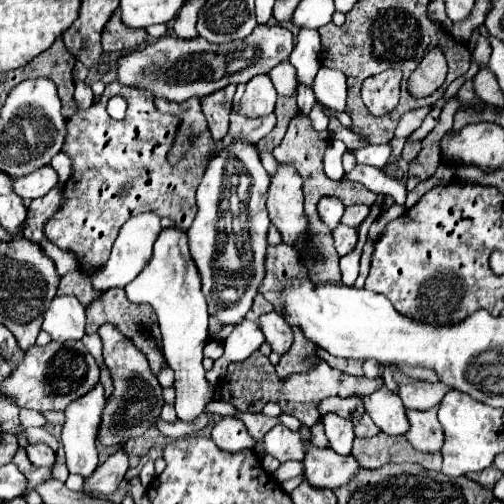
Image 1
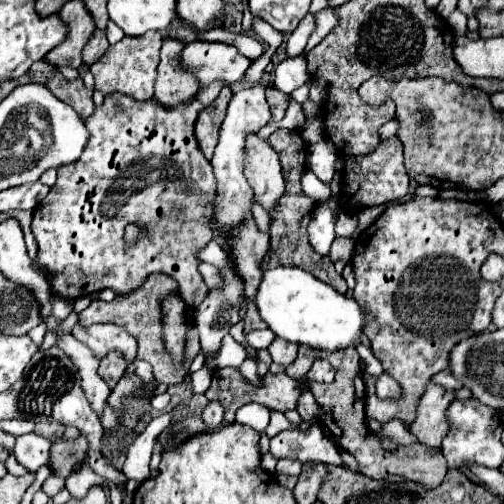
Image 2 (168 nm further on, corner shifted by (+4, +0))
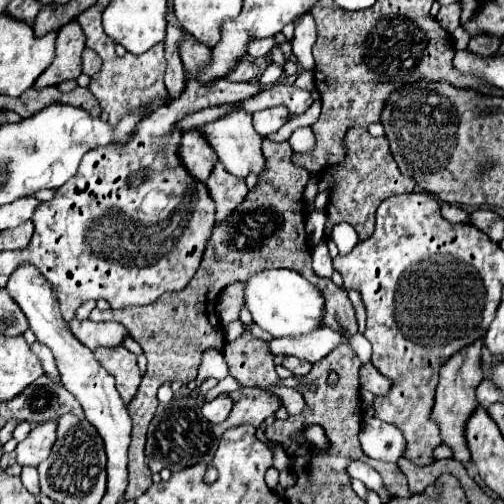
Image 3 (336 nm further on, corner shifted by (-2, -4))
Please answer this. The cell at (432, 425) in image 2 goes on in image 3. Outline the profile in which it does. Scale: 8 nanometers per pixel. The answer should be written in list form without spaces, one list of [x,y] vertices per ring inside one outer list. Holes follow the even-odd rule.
[[[478,339],[472,345],[460,349],[454,353],[440,369],[440,383],[436,389],[436,405],[432,409],[432,419],[440,421],[440,433],[444,437],[444,443],[454,451],[454,459],[468,465],[470,453],[464,443],[464,425],[468,417],[472,415],[472,409],[476,409],[476,387],[484,379],[482,375],[482,345],[484,341]]]

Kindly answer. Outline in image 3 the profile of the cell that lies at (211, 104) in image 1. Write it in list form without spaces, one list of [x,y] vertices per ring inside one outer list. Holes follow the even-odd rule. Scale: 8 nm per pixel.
[[[196,129],[186,131],[182,135],[180,147],[178,147],[178,157],[184,169],[196,179],[196,181],[206,181],[208,173],[212,173],[212,165],[218,161],[216,153],[212,153],[210,145],[200,137]]]

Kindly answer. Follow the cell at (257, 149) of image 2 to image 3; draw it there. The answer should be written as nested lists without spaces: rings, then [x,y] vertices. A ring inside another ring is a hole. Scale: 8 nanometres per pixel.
[[[236,107],[230,113],[226,113],[224,117],[218,117],[216,121],[198,127],[198,131],[204,135],[208,145],[216,151],[218,159],[222,161],[222,165],[228,173],[232,173],[236,177],[246,177],[248,173],[256,173],[256,175],[262,173],[262,169],[264,169],[264,155],[260,149],[262,137],[252,127],[252,113]]]

